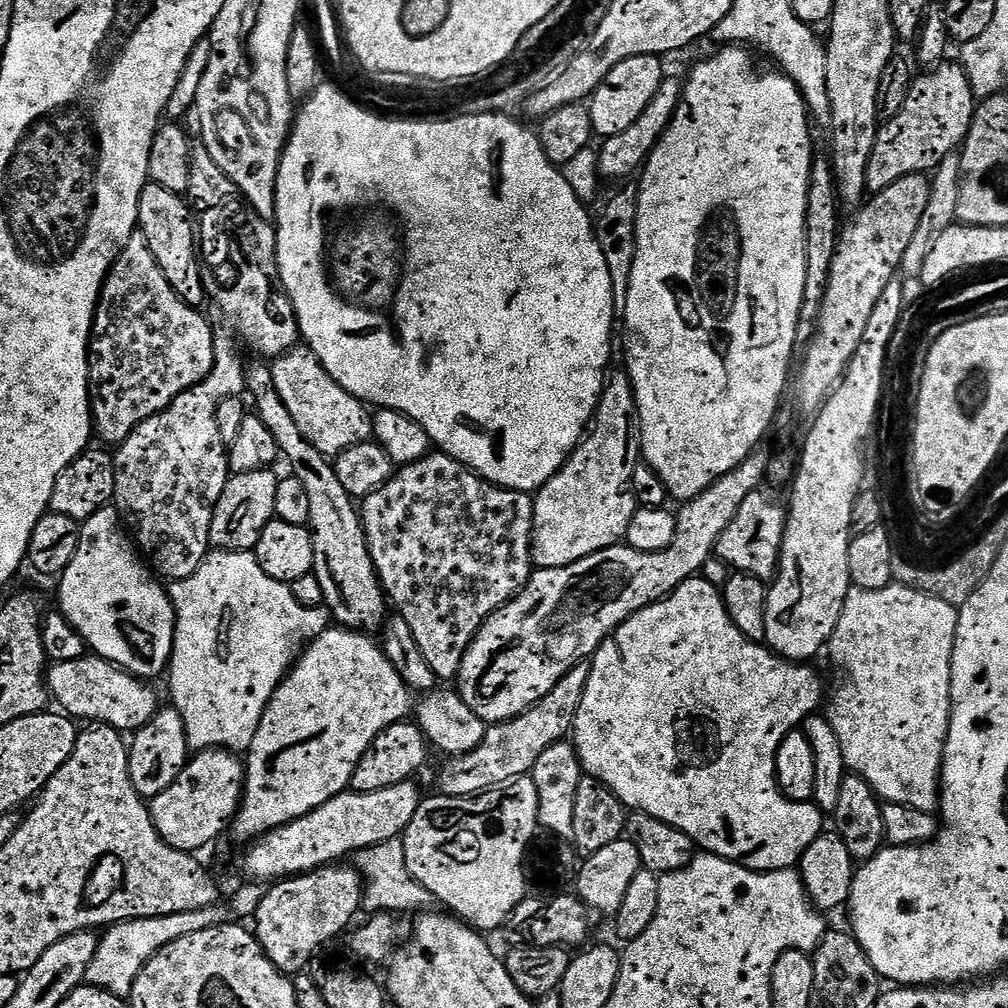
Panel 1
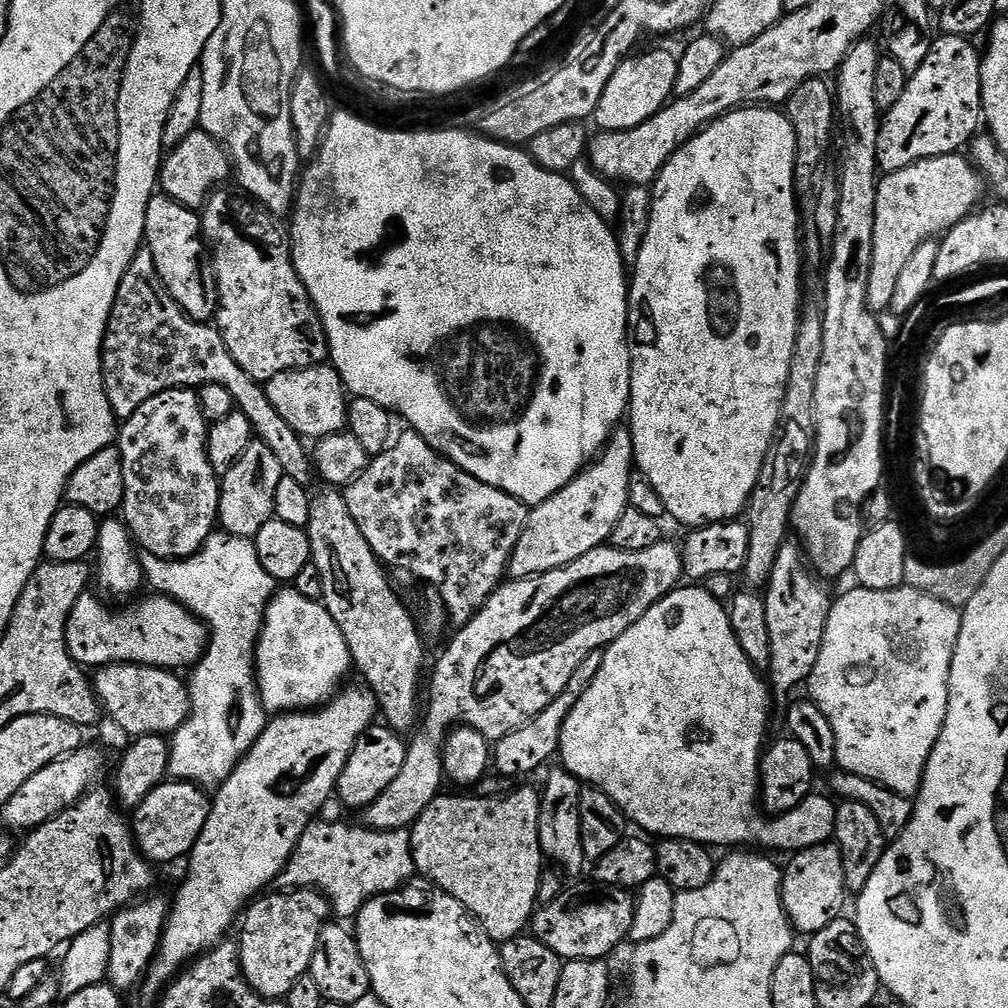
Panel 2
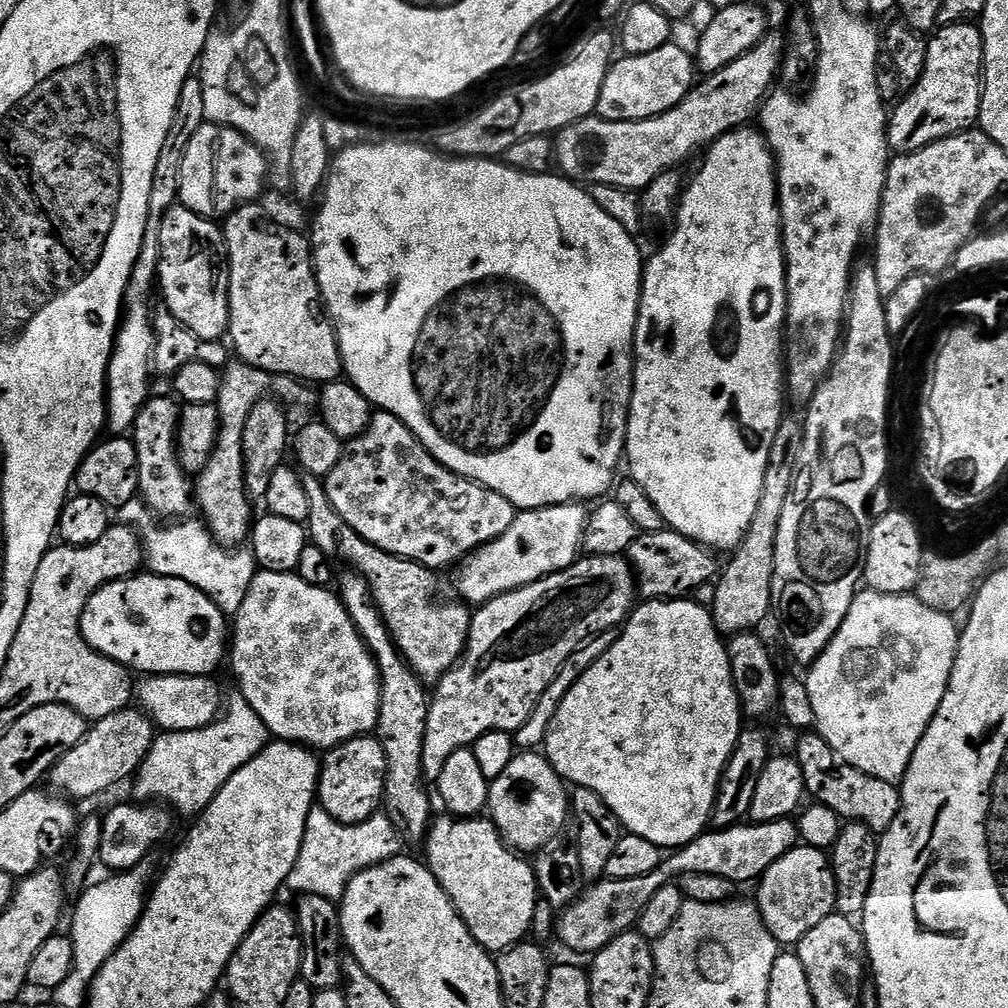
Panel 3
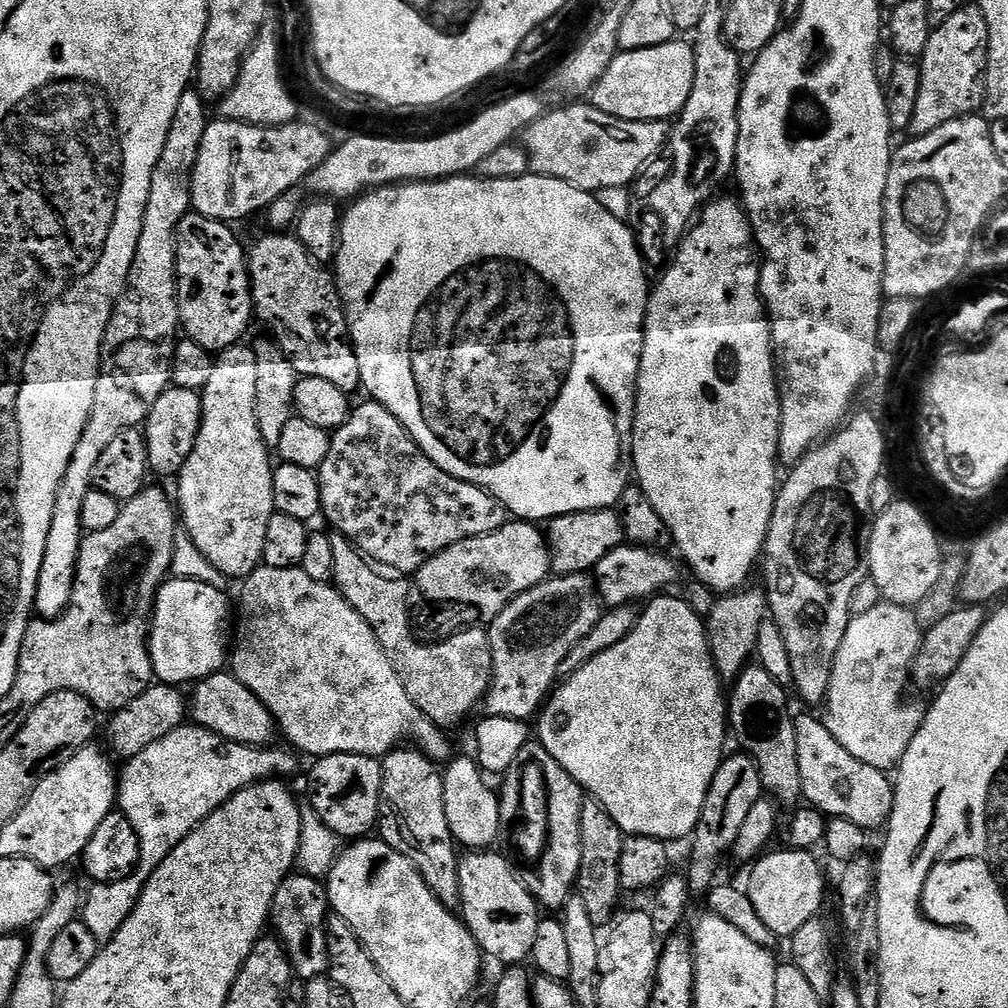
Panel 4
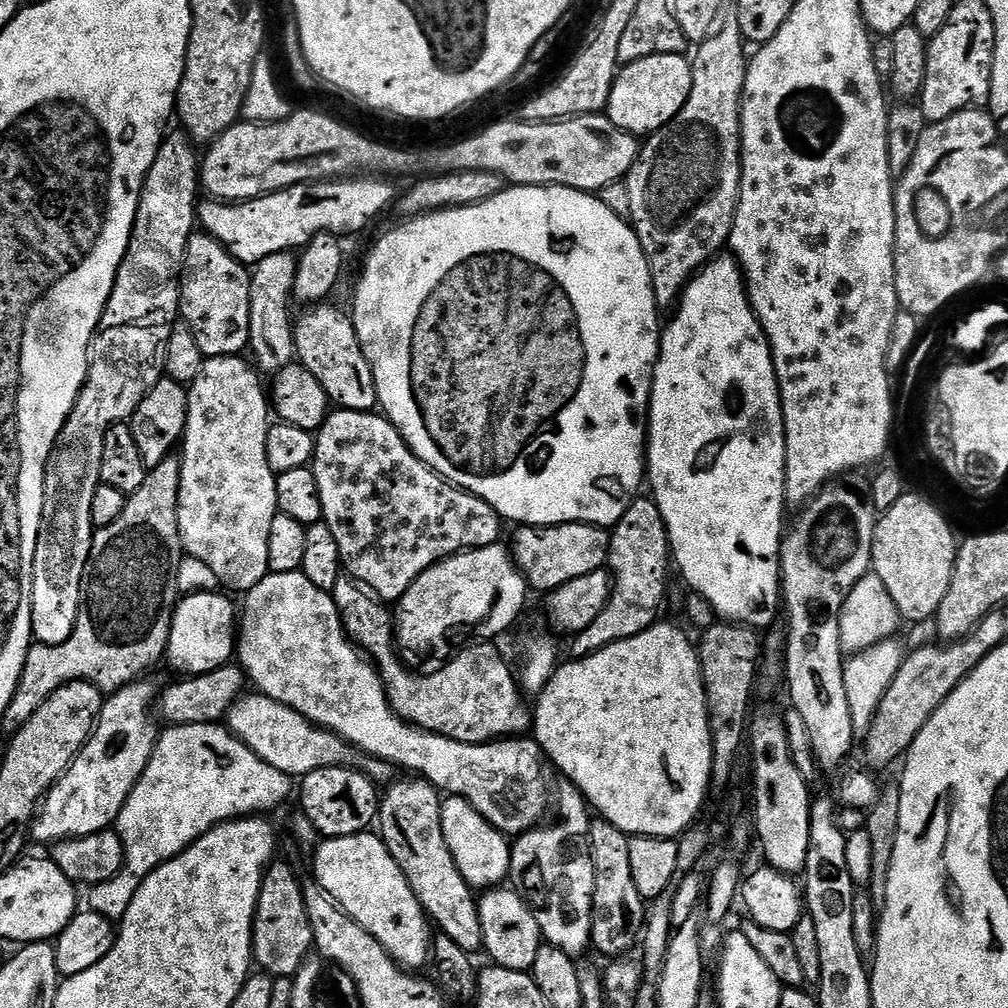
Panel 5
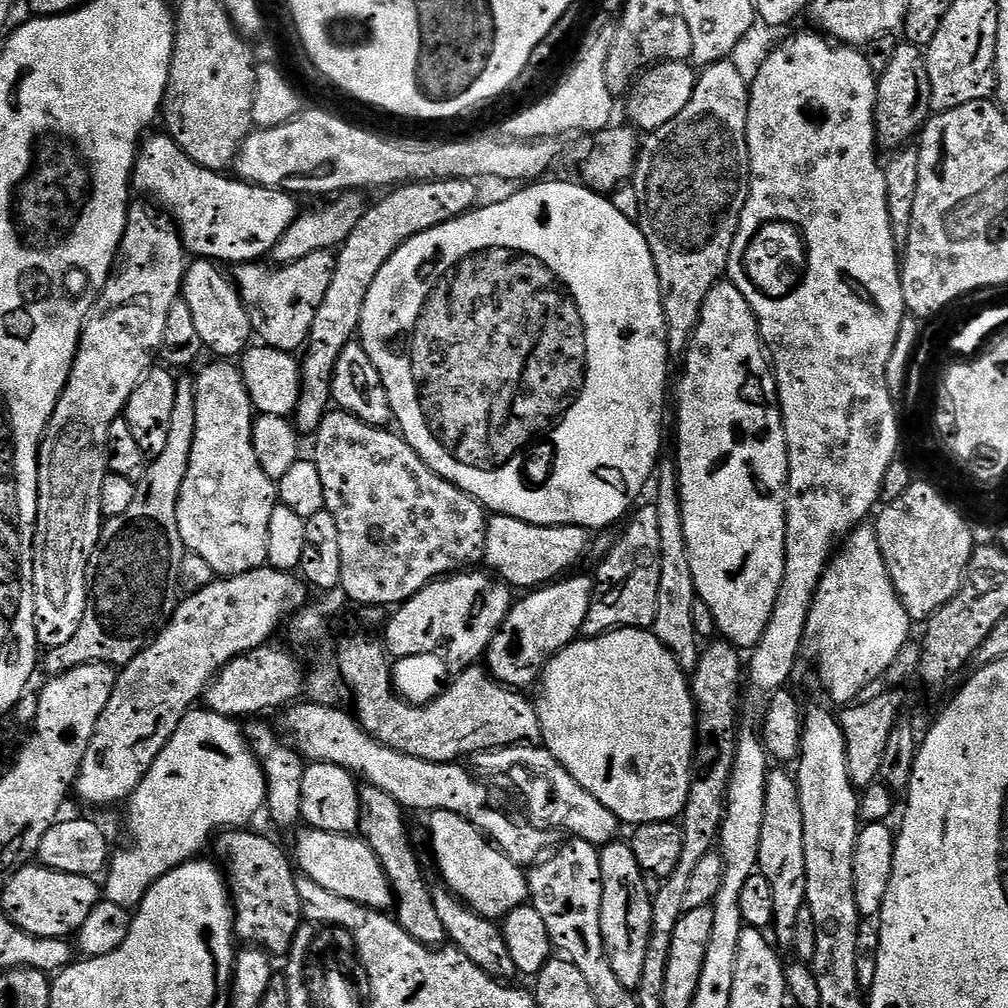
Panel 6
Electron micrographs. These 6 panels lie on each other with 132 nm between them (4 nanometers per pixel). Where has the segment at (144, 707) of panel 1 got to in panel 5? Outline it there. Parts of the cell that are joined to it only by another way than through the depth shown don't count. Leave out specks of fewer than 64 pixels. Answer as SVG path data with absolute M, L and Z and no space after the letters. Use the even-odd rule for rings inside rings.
M245 694L232 704L226 717L232 735L270 766L293 778L309 776L319 768L339 768L353 763L354 748L329 728L312 723L289 705L263 694Z

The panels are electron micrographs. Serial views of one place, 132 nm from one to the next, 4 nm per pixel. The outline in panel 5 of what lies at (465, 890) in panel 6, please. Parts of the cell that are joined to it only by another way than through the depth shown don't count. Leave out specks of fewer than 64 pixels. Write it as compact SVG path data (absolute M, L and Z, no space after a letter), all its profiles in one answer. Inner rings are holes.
M449 795L443 801L442 826L456 865L468 884L476 890L491 890L509 879L512 844L472 804L475 803L467 796Z

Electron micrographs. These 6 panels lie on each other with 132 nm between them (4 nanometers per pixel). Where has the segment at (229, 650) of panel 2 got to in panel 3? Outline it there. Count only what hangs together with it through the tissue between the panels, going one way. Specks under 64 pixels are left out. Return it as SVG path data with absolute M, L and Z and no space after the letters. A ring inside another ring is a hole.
M137 498L115 509L121 525L134 526L144 546L144 558L149 573L178 578L197 587L202 594L212 599L225 614L234 614L242 606L250 584L255 578L258 565L247 547L224 548L208 531L200 518L188 518L183 522L172 522L169 528L156 528L157 521L143 500ZM153 520L153 521L152 521ZM241 694L226 700L222 715L210 726L193 732L165 732L152 741L148 757L134 777L135 799L159 802L184 816L199 817L210 802L226 786L228 779L262 749L268 747L270 733L258 714Z

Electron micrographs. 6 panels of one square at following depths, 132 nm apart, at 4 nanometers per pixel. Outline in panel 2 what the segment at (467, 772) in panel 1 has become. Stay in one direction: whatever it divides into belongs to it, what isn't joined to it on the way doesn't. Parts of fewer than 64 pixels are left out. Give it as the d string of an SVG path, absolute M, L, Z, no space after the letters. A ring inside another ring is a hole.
M591 652L580 663L578 670L574 670L566 690L562 690L562 694L558 694L558 698L554 698L554 702L550 702L550 706L546 706L546 710L542 710L542 714L535 716L529 724L524 724L518 730L514 730L503 736L502 739L495 741L490 752L490 764L494 772L496 768L495 775L497 777L528 776L531 772L538 771L551 756L553 759L559 753L562 726L566 722L570 710L574 710L578 698L582 698L582 694L586 694L590 682L594 682L594 674L598 674L600 669L600 658L600 652Z

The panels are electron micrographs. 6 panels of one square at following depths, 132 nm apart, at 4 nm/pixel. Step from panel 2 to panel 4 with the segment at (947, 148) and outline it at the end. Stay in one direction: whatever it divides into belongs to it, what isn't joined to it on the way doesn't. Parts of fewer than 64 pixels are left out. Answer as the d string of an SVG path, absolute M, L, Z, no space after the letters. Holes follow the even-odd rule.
M973 2L932 30L924 55L919 57L922 86L910 129L913 137L930 134L946 122L979 113L984 107L988 74L988 23L979 3Z

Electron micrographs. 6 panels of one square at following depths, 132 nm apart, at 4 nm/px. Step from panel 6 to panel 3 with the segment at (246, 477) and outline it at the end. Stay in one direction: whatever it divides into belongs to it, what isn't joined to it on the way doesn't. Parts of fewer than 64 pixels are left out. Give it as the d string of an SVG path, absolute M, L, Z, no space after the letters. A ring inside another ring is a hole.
M243 362L234 364L223 373L220 382L218 451L194 484L194 500L198 505L199 515L208 526L208 531L222 547L231 549L241 547L249 539L254 523L253 501L248 495L248 487L244 485L244 455L236 449L239 449L242 442L242 430L246 426L250 410L254 410L258 401L269 395L268 387L273 380L269 373L263 372L261 368L255 368L252 364Z

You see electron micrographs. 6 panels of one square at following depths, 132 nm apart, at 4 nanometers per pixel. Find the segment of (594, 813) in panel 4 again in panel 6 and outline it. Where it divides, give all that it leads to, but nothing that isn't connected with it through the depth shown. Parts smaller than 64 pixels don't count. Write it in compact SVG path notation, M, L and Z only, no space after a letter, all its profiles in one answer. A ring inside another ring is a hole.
M617 838L610 844L603 845L599 849L600 865L602 866L602 942L606 950L606 958L610 962L610 970L618 977L622 986L637 989L642 982L642 970L646 966L646 950L650 950L650 938L652 937L652 898L653 893L648 892L649 881L646 873L638 866L638 858L634 858L634 850L631 843Z

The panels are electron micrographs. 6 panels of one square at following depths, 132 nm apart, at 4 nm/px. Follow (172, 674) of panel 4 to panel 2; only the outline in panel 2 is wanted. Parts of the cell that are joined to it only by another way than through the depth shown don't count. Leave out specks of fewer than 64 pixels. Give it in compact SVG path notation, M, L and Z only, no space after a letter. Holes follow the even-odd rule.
M86 590L67 619L66 642L72 660L88 670L128 663L169 670L193 667L206 647L203 623L171 597L159 594L149 597L132 609L114 611Z

